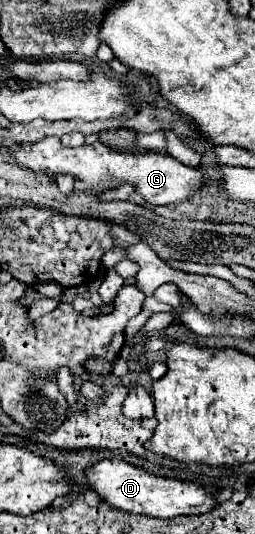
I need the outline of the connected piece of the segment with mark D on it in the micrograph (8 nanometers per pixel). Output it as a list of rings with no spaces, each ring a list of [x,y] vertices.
[[[120,458],[100,460],[86,468],[86,480],[92,492],[108,504],[110,508],[130,512],[130,514],[146,514],[152,518],[174,518],[182,514],[204,514],[216,506],[208,488],[196,486],[192,482],[180,482],[172,478],[158,478],[142,468],[126,464]]]

